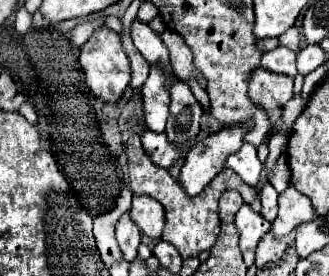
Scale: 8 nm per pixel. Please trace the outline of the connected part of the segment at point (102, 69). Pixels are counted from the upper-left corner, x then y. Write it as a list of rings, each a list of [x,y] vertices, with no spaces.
[[[99,28],[87,42],[81,46],[79,54],[79,66],[85,74],[85,82],[91,88],[91,92],[101,98],[103,102],[117,102],[121,94],[125,92],[129,80],[131,80],[131,68],[129,58],[121,46],[121,36],[113,32],[111,28]]]

